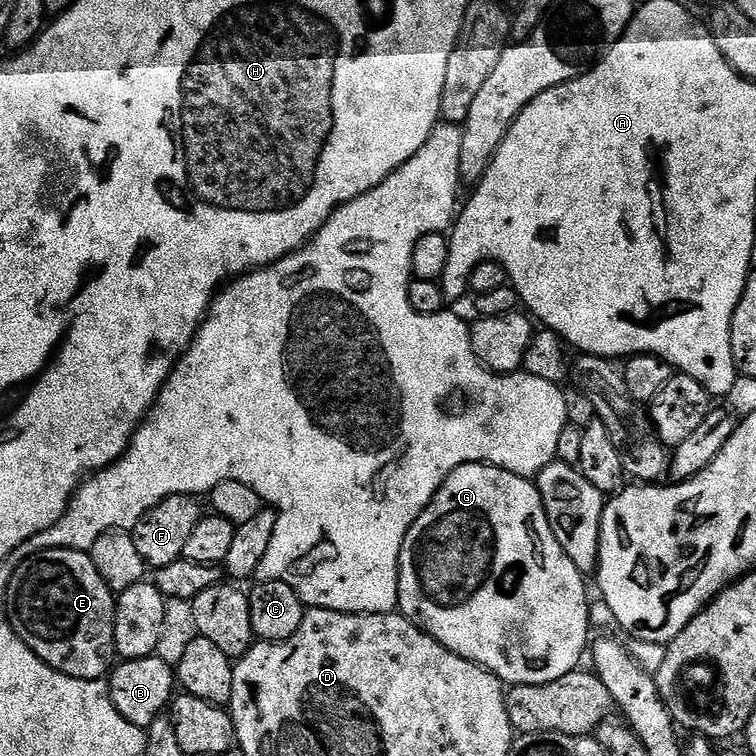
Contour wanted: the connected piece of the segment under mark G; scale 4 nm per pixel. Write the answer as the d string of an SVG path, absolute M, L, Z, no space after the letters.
M463 464L458 466L451 472L448 477L442 482L442 486L434 494L434 498L422 510L422 514L418 514L418 518L414 522L414 526L410 526L410 530L406 534L406 542L402 542L402 554L400 555L400 577L398 578L398 594L400 602L398 605L399 611L406 617L410 623L417 624L422 631L434 637L434 639L442 646L446 646L446 650L450 650L454 654L458 654L462 658L466 658L475 664L481 664L488 672L492 672L501 682L508 686L517 684L549 684L554 682L554 678L562 678L562 674L570 674L577 671L580 660L580 655L585 655L586 649L590 644L590 599L588 600L588 588L584 585L586 580L585 573L578 570L578 566L574 566L574 562L570 562L570 558L566 558L566 550L562 550L562 546L558 546L558 538L554 538L554 530L550 530L550 522L548 515L544 509L544 503L540 497L540 490L529 477L519 476L518 474L510 474L501 468L495 468L489 464Z

